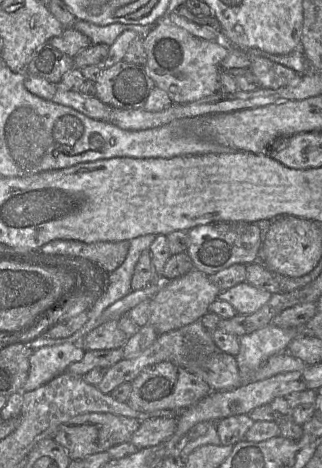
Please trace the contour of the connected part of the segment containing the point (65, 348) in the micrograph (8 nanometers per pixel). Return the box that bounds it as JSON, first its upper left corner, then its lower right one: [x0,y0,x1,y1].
[23,343,85,392]

